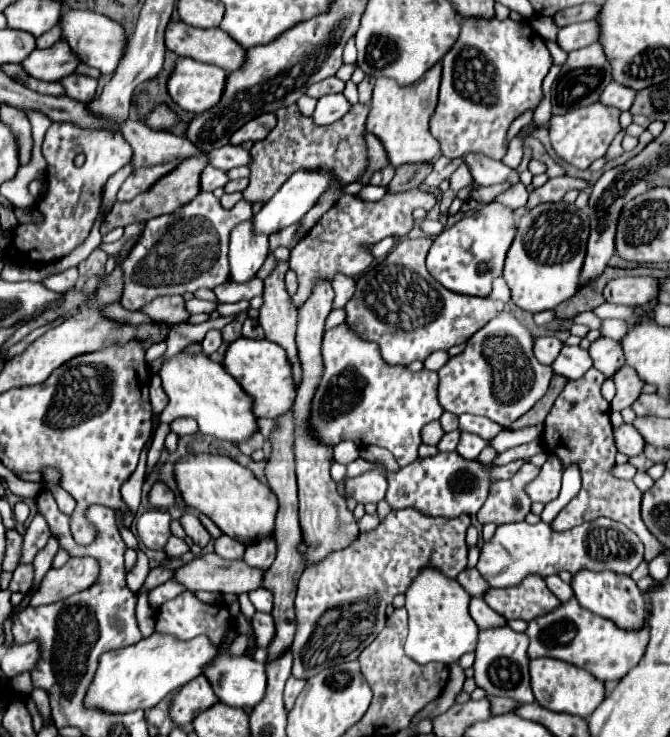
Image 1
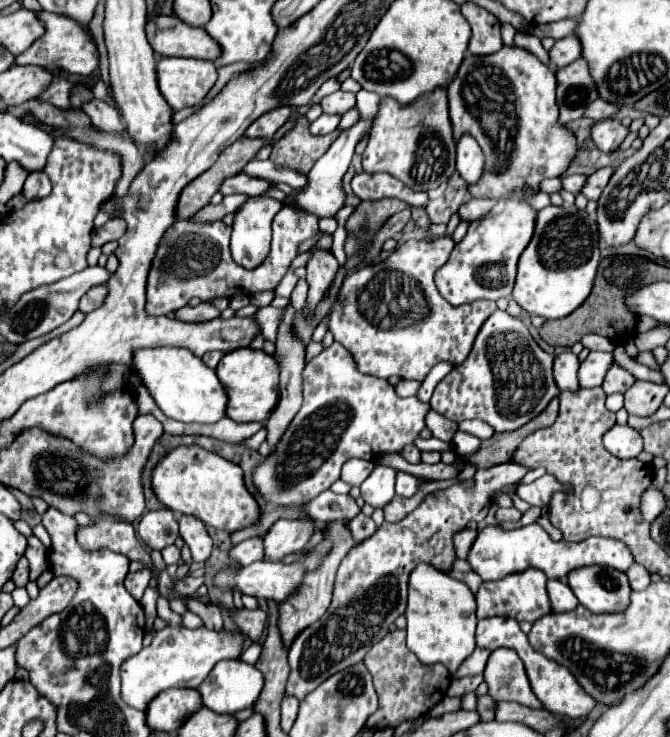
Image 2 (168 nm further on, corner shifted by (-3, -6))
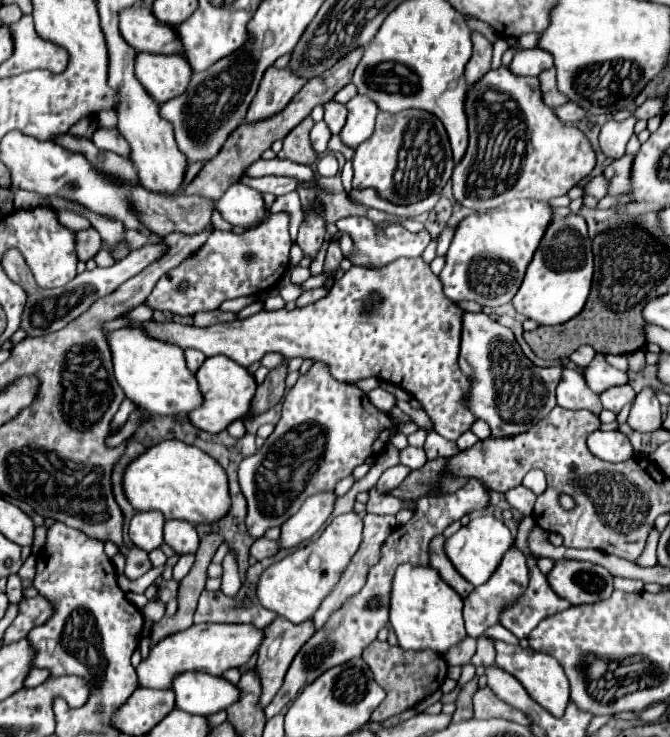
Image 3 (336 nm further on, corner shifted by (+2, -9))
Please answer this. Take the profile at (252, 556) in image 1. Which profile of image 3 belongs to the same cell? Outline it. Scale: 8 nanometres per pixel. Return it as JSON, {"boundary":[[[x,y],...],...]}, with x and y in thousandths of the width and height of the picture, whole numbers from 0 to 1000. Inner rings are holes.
{"boundary":[[[487,668],[487,670],[469,670],[463,673],[451,689],[433,703],[427,706],[427,711],[421,711],[421,722],[418,722],[418,744],[439,744],[457,733],[463,733],[487,708],[487,703],[493,700],[499,687],[499,670]]]}

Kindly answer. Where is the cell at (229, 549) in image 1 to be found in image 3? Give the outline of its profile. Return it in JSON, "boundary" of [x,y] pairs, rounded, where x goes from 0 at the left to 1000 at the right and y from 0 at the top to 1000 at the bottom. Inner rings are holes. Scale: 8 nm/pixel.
{"boundary":[[[385,730],[385,733],[379,733],[379,738],[376,738],[373,746],[370,746],[370,752],[373,752],[376,757],[382,757],[382,760],[391,760],[391,757],[406,754],[406,752],[412,752],[412,749],[415,749],[415,735],[412,735],[412,733],[400,733],[400,730]]]}

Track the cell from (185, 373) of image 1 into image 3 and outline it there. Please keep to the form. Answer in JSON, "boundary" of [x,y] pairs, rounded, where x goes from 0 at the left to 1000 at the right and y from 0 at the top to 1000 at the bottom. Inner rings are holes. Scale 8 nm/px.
{"boundary":[[[188,442],[164,450],[161,467],[170,488],[170,510],[185,535],[209,554],[239,564],[263,564],[284,562],[290,554],[301,551],[304,537],[296,526],[290,505],[284,505],[278,497],[272,472],[230,461],[206,442]]]}

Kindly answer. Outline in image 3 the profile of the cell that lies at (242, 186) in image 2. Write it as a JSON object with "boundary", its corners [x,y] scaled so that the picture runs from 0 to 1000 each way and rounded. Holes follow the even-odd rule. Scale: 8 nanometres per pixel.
{"boundary":[[[361,239],[361,250],[385,258],[388,263],[421,266],[421,263],[430,263],[430,261],[442,258],[445,244],[442,242],[427,242],[427,239],[391,239],[391,242]]]}

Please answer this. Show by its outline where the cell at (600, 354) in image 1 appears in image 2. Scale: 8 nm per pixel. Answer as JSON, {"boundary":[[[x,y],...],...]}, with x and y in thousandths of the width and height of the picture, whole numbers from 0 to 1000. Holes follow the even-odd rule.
{"boundary":[[[915,495],[912,506],[906,506],[906,517],[900,517],[900,531],[906,536],[912,536],[912,533],[933,533],[945,520],[948,520],[948,512],[939,503]]]}

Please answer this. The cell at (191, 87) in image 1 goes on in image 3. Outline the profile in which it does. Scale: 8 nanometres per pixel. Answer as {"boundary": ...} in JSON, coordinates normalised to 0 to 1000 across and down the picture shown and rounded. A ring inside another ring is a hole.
{"boundary":[[[206,71],[203,76],[203,106],[212,117],[218,117],[218,125],[227,128],[227,133],[236,141],[245,141],[248,136],[257,136],[260,130],[272,130],[278,119],[284,117],[284,103],[290,95],[284,95],[284,87],[272,76],[245,76],[245,73],[218,73]]]}

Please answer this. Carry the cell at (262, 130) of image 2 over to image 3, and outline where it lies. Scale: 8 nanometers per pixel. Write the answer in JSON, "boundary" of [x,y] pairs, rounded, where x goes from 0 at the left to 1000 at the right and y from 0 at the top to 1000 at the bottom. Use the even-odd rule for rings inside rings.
{"boundary":[[[400,92],[388,111],[385,128],[370,147],[367,166],[376,168],[382,163],[397,163],[421,152],[427,141],[433,141],[433,136],[448,125],[451,117],[454,117],[454,109],[439,103],[430,92],[421,92],[421,95]]]}

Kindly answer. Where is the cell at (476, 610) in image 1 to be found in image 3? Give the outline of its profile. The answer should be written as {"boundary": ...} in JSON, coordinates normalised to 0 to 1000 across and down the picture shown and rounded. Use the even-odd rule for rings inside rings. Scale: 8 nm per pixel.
{"boundary":[[[749,868],[737,871],[740,879],[740,904],[752,906],[755,912],[761,912],[770,923],[779,925],[779,931],[785,934],[785,939],[815,963],[821,963],[824,972],[842,972],[842,963],[851,953],[851,934],[848,934],[848,920],[839,909],[839,904],[833,901],[830,893],[818,890],[818,887],[803,887],[794,885],[791,879],[779,879],[779,877],[764,877],[755,874]]]}

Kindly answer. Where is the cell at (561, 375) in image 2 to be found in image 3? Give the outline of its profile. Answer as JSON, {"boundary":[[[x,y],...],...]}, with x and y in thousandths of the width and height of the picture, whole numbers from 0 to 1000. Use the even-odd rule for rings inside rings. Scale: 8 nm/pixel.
{"boundary":[[[839,499],[839,513],[833,518],[830,537],[833,537],[833,548],[839,554],[848,554],[848,556],[875,554],[875,556],[884,556],[890,562],[896,562],[896,556],[899,556],[893,535],[878,529],[872,510],[863,502]]]}

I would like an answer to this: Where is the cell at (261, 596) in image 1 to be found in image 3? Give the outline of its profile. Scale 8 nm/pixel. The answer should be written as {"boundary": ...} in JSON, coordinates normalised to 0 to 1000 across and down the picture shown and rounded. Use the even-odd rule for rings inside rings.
{"boundary":[[[343,749],[334,763],[334,782],[331,782],[331,803],[337,809],[352,809],[355,801],[358,801],[358,784],[355,784],[355,771],[352,771],[352,760],[349,760],[349,752]]]}

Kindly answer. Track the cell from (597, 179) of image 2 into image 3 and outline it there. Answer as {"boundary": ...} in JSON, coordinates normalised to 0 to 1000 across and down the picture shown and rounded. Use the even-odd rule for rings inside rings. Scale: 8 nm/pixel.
{"boundary":[[[928,212],[901,228],[901,242],[907,244],[907,266],[922,266],[940,255],[940,225],[943,212]]]}

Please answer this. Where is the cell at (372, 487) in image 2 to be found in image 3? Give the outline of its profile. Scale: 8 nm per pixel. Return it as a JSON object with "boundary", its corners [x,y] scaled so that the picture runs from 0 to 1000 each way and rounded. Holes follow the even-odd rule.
{"boundary":[[[603,630],[585,632],[585,635],[579,635],[579,638],[567,646],[567,651],[564,651],[564,657],[561,657],[561,665],[564,665],[570,673],[576,673],[576,670],[582,670],[588,662],[594,662],[594,657],[597,657],[609,643],[612,643],[612,635],[609,635],[609,632],[603,632]]]}

